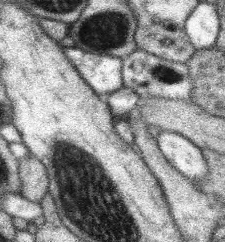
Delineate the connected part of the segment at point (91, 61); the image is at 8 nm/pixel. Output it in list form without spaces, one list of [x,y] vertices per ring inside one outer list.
[[[62,47],[62,54],[96,94],[110,94],[123,88],[122,59],[109,54],[90,53],[76,47]]]

